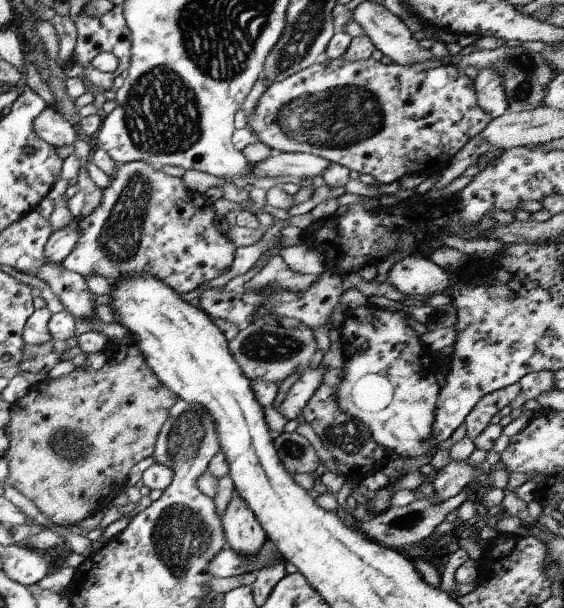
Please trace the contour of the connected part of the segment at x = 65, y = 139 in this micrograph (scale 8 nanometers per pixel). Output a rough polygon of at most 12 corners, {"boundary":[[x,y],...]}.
{"boundary":[[44,107],[32,130],[50,146],[63,149],[76,137],[52,107]]}

